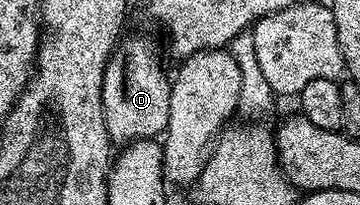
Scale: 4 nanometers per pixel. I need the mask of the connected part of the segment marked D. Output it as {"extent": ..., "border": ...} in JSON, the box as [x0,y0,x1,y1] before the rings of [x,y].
{"extent":[101,37,170,147],"border":[[[143,37],[120,40],[107,60],[101,91],[103,114],[112,146],[122,147],[133,141],[158,138],[169,123],[170,94],[169,73],[163,70],[158,51]]]}

